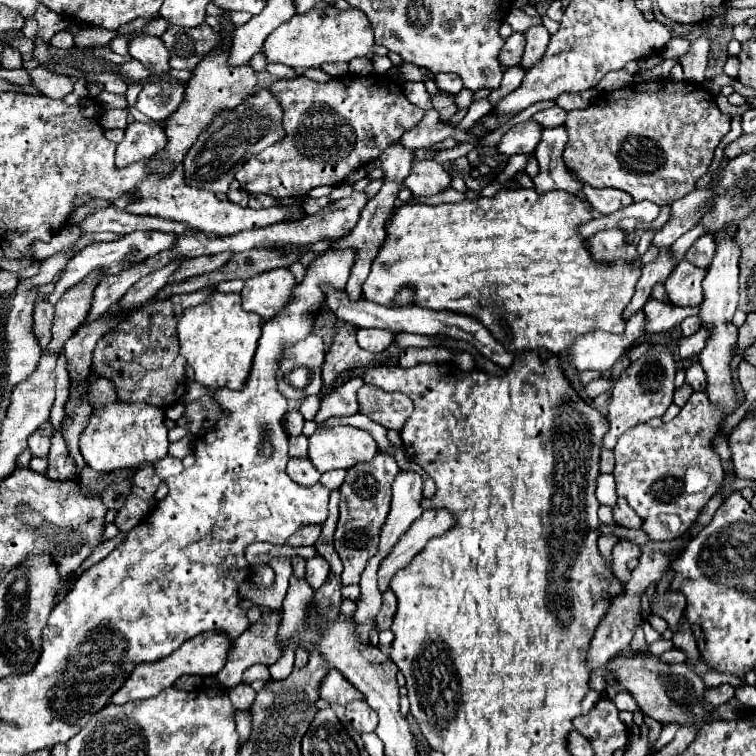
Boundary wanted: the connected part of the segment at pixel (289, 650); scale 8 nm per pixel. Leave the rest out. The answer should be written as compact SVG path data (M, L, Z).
M286 647L282 653L282 659L278 659L274 665L270 665L270 679L286 679L294 669L294 651L296 647Z

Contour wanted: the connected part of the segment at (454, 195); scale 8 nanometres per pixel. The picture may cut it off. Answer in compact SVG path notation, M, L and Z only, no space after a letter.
M449 188L432 197L416 197L414 199L419 203L427 205L438 205L442 203L458 203L465 200L465 195L464 193L458 192L453 188Z

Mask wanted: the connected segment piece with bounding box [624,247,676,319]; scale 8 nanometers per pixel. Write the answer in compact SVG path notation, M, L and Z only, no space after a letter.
M662 247L660 253L658 253L658 257L656 257L652 263L648 263L648 265L642 267L642 277L640 277L640 281L638 281L638 285L636 285L636 293L634 293L630 305L628 305L626 311L624 311L624 317L626 317L626 319L628 319L632 313L636 313L638 309L644 307L644 303L646 303L646 299L650 299L652 287L654 287L656 283L664 283L664 281L668 279L668 275L672 273L674 261L676 261L676 259L674 259L674 255L672 255L672 249L670 249L670 247Z

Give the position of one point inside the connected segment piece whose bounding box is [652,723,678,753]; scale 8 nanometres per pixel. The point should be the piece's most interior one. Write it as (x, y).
(667, 735)

